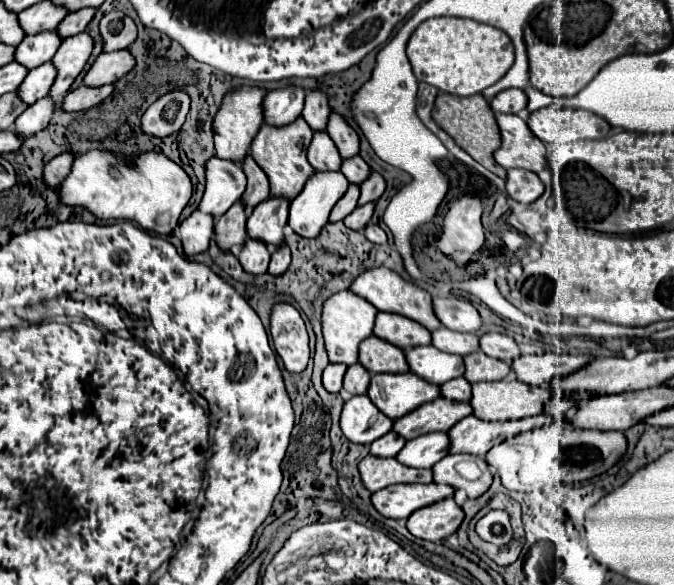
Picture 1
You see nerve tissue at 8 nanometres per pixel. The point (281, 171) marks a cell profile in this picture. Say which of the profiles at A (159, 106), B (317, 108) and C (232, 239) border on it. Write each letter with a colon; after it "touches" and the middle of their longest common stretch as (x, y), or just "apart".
A: apart
B: touches (307, 124)
C: apart

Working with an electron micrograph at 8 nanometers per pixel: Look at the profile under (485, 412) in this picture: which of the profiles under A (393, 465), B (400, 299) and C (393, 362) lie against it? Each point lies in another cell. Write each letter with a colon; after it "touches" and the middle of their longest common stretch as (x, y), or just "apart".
A: apart
B: apart
C: apart

